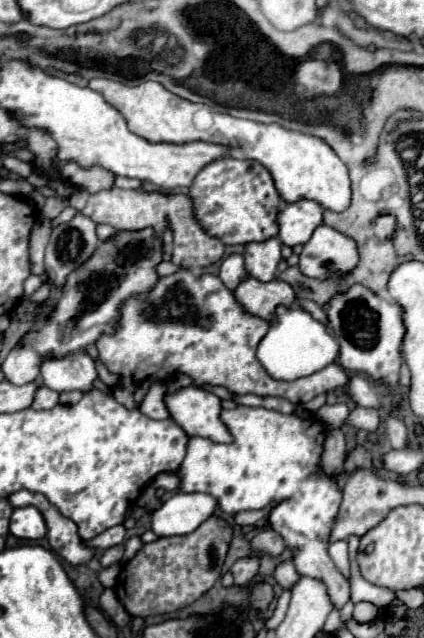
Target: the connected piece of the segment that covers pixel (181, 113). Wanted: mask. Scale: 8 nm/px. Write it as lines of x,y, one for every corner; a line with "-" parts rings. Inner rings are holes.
94,77
88,83
90,89
104,95
126,119
128,129
138,137
152,143
192,143
206,141
228,147
228,157
254,159
262,163
276,183
280,197
286,203
300,199
312,199
330,211
344,211
350,205
350,179
348,169
334,153
334,149
320,137
306,135
302,131
290,131
278,123
258,123
250,119
238,119
228,113
218,113
204,103
192,103
170,93
162,83
146,81
136,87

